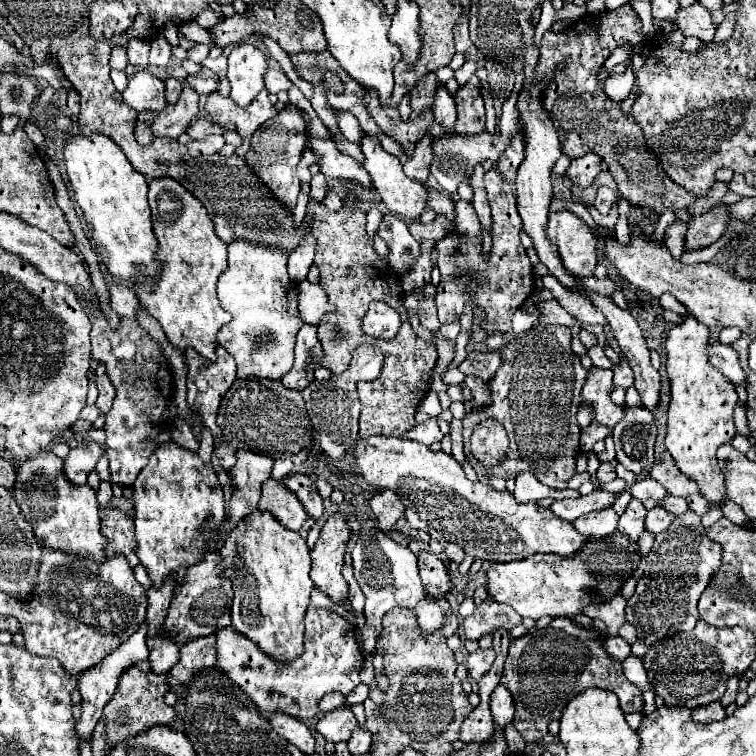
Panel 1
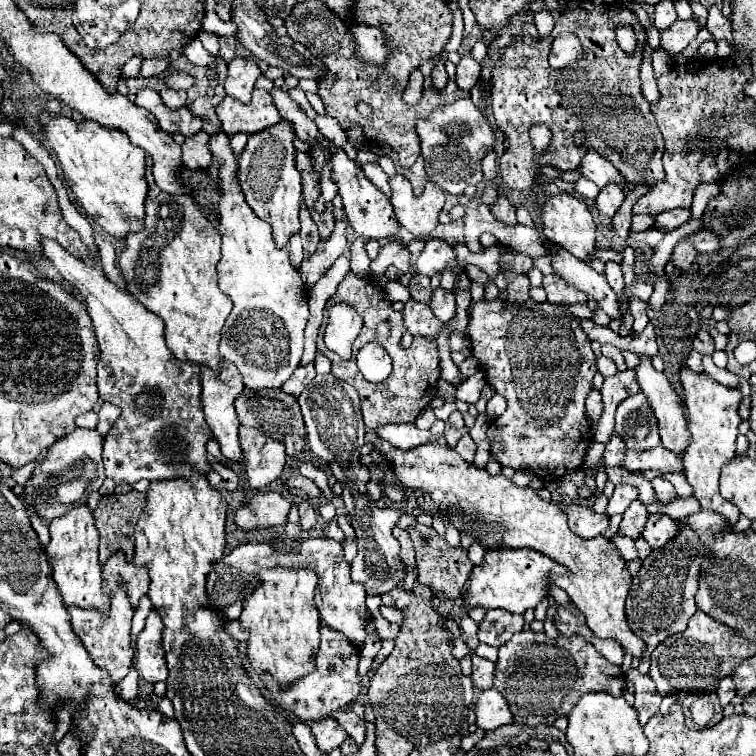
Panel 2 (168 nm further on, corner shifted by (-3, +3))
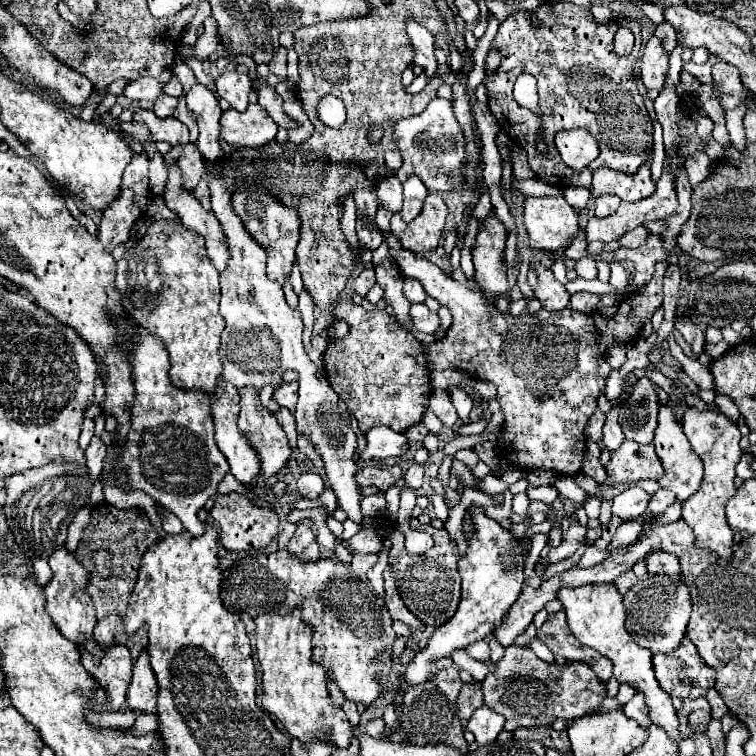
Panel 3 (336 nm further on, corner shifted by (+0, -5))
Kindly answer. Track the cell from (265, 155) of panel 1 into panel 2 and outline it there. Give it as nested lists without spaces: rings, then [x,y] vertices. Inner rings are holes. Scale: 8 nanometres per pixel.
[[[280,121],[274,127],[268,127],[260,133],[254,133],[248,137],[248,143],[240,155],[240,185],[246,195],[246,203],[252,207],[252,211],[266,221],[272,227],[274,243],[276,247],[286,247],[290,237],[298,233],[300,221],[300,173],[294,165],[294,133],[292,125],[286,125],[286,121]]]

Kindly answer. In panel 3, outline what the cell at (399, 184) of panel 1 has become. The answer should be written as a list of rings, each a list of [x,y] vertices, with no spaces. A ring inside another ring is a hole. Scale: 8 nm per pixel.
[[[429,193],[423,211],[409,223],[399,213],[391,217],[391,231],[397,235],[401,245],[413,253],[429,253],[437,247],[447,217],[447,205],[439,193]]]

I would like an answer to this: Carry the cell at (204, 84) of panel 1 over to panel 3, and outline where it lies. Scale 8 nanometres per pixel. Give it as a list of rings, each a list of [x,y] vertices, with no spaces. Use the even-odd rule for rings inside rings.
[[[137,79],[125,87],[123,95],[135,101],[157,101],[161,91],[163,91],[163,83],[159,83],[157,79]]]

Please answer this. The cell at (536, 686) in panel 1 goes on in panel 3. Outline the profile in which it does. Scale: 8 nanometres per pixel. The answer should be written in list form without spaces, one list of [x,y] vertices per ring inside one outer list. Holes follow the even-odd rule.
[[[509,645],[499,663],[495,663],[493,673],[489,673],[481,683],[485,705],[501,713],[507,723],[505,731],[515,731],[519,727],[551,727],[555,719],[573,721],[589,711],[597,711],[607,695],[607,687],[593,677],[593,667],[567,661],[567,663],[547,663],[539,659],[529,647]]]

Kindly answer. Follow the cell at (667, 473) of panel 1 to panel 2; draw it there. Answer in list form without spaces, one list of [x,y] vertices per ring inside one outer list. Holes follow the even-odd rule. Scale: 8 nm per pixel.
[[[654,447],[648,451],[626,449],[626,457],[622,461],[626,471],[646,471],[646,469],[660,469],[660,471],[680,471],[682,459],[664,447]]]

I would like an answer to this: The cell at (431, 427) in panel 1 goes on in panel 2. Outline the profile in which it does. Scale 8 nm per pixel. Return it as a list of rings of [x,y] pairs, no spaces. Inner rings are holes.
[[[414,423],[408,425],[382,425],[380,429],[376,429],[376,435],[384,441],[388,441],[394,447],[400,447],[404,451],[420,447],[424,443],[430,441],[432,433],[430,431],[420,431]]]

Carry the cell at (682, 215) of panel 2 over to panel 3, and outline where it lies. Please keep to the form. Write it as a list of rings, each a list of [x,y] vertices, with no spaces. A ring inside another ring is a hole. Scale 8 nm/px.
[[[637,227],[637,229],[633,229],[633,231],[629,231],[629,233],[625,233],[621,239],[619,239],[619,243],[621,243],[621,247],[631,247],[631,249],[637,249],[637,247],[641,247],[647,239],[649,239],[649,229],[645,229],[645,227]]]

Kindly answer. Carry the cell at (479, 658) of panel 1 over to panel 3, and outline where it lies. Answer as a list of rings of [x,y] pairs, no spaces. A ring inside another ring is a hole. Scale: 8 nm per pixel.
[[[477,679],[463,683],[461,693],[457,697],[457,709],[459,709],[459,719],[469,719],[473,715],[475,709],[479,709],[483,705],[483,697],[481,697],[481,685]]]

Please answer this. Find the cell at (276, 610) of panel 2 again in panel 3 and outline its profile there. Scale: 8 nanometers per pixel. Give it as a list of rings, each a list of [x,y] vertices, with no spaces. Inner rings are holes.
[[[299,607],[287,615],[263,613],[255,619],[255,649],[263,671],[263,709],[275,715],[289,735],[309,741],[309,739],[329,739],[339,747],[349,747],[355,729],[351,727],[347,715],[341,707],[329,701],[325,687],[325,669],[313,661],[313,627],[303,621]]]

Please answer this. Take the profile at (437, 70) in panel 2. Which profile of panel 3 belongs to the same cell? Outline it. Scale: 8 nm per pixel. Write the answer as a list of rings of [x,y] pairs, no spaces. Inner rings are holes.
[[[415,21],[407,23],[407,35],[411,37],[411,45],[415,49],[413,63],[423,67],[427,77],[435,77],[439,63],[435,59],[435,39],[433,39],[433,35],[425,27],[417,25]]]

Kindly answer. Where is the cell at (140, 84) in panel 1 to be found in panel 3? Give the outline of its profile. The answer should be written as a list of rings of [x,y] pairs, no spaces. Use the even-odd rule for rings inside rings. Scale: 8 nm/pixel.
[[[137,109],[133,113],[135,121],[143,121],[147,123],[153,141],[165,141],[169,145],[185,145],[189,143],[189,129],[175,117],[167,117],[167,119],[159,119],[153,109]]]

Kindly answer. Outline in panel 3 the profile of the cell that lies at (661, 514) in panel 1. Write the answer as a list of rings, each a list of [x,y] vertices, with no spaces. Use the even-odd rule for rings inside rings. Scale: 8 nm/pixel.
[[[647,553],[645,557],[649,573],[667,573],[673,581],[679,577],[679,561],[673,553]]]

